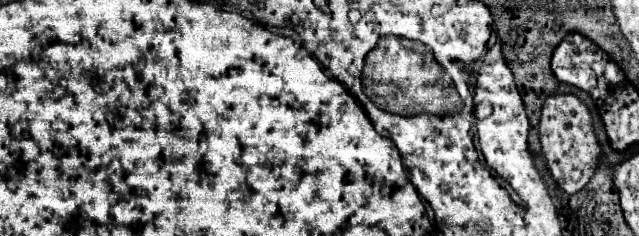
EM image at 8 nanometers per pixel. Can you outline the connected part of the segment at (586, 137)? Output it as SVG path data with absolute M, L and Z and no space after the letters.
M554 94L544 102L538 128L548 172L566 194L576 194L584 184L588 184L600 156L600 146L592 132L592 116L586 104L582 104L574 94Z

